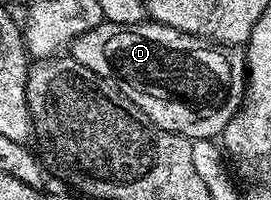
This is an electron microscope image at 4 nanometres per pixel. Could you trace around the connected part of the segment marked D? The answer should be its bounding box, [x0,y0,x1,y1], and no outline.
[71,22,247,140]

